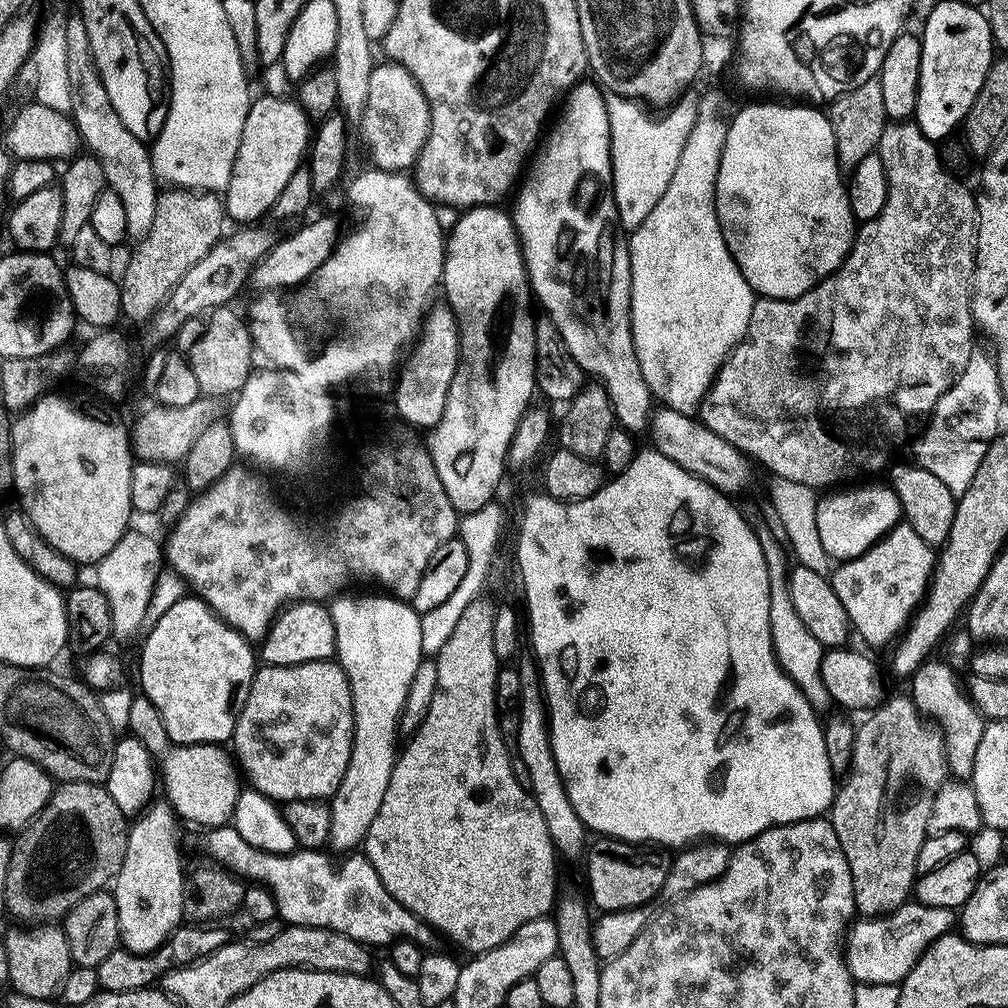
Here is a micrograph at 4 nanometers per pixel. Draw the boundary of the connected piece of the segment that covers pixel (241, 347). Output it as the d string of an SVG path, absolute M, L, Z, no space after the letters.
M235 307L212 308L200 316L190 318L182 326L178 337L178 352L188 361L198 378L203 395L208 398L235 397L252 377L254 341L251 327L235 312Z

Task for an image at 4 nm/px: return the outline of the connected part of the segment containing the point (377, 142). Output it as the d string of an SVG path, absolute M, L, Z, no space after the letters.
M384 62L370 74L370 94L359 124L374 167L384 172L404 172L407 168L409 171L415 169L432 133L432 107L410 70L400 64Z

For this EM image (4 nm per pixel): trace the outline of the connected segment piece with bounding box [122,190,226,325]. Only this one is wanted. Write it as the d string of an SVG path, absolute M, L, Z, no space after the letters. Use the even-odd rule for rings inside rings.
M168 190L159 197L157 206L157 218L154 221L154 228L146 232L146 238L140 244L136 257L128 264L128 273L122 279L122 291L124 294L123 315L128 316L132 324L147 325L151 321L155 311L168 300L168 296L210 254L221 240L225 239L224 224L226 225L226 209L224 201L219 195L206 192L189 192L187 190Z

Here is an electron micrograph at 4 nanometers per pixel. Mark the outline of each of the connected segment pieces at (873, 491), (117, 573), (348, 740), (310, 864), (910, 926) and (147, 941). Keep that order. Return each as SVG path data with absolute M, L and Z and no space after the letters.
M887 483L863 484L849 487L852 488L849 492L833 491L833 496L820 500L818 530L822 537L822 546L826 546L826 554L830 554L833 561L857 560L901 523L904 511L896 491Z
M129 529L127 535L97 565L96 586L106 595L111 606L113 641L126 642L132 639L147 623L149 604L164 566L165 553L163 545L152 536Z
M327 660L326 662L310 662L302 666L264 666L259 669L254 678L254 686L250 690L250 698L242 710L242 714L236 717L236 734L234 737L235 759L255 791L263 796L269 796L281 805L289 804L295 800L318 800L321 802L331 801L336 791L342 786L343 778L346 777L347 767L350 766L351 755L354 754L355 746L355 718L354 702L350 690L350 678L346 670L338 662Z
M234 826L211 829L206 836L208 837L205 838L204 844L208 847L209 854L212 855L209 857L211 857L215 863L221 864L222 867L228 869L229 872L235 872L237 876L243 878L245 881L255 882L257 885L270 889L278 902L278 910L280 911L279 919L283 920L285 925L314 926L315 928L325 928L326 930L338 930L338 934L346 934L365 946L373 946L372 944L391 946L398 940L414 940L421 946L428 946L428 943L432 940L432 936L434 937L433 929L421 922L410 910L406 910L402 906L402 902L398 902L398 898L394 898L394 894L390 894L390 890L386 890L386 886L382 886L382 878L378 878L378 870L374 870L372 863L370 863L367 856L363 854L349 855L347 858L341 859L344 860L341 864L335 864L335 862L331 860L331 858L333 859L331 855L325 854L320 850L297 850L290 856L275 856L273 852L263 852L260 848L250 846L250 842L246 842L246 838L242 838L242 834Z
M909 902L889 916L864 918L853 923L846 937L846 963L853 980L857 985L901 985L923 958L924 952L953 931L957 920L953 909L931 908L919 902Z
M158 802L129 829L126 862L112 890L118 906L121 945L128 952L149 956L160 951L185 921L186 867L182 862L178 825L174 810L167 803Z

